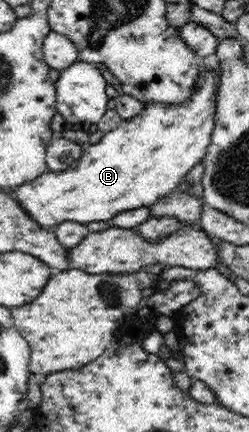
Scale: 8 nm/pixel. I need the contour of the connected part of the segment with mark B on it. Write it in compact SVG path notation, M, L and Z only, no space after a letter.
M208 60L207 63L206 70L198 78L198 90L194 90L194 94L184 104L146 103L140 114L123 120L114 130L105 133L97 144L91 144L82 153L74 170L49 171L16 188L16 201L38 226L44 230L53 230L62 222L76 222L86 226L92 222L110 222L111 218L125 210L151 208L157 201L181 189L188 172L196 163L203 162L215 128L218 82L212 69L214 61Z

